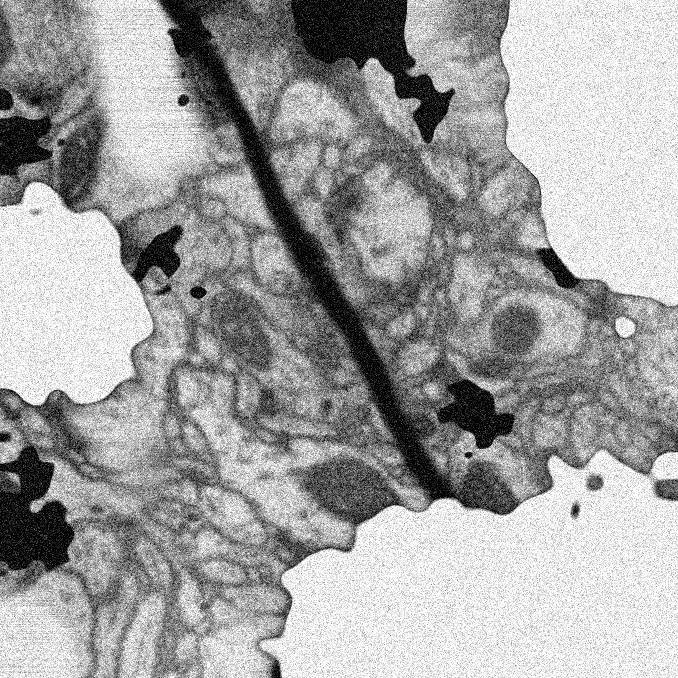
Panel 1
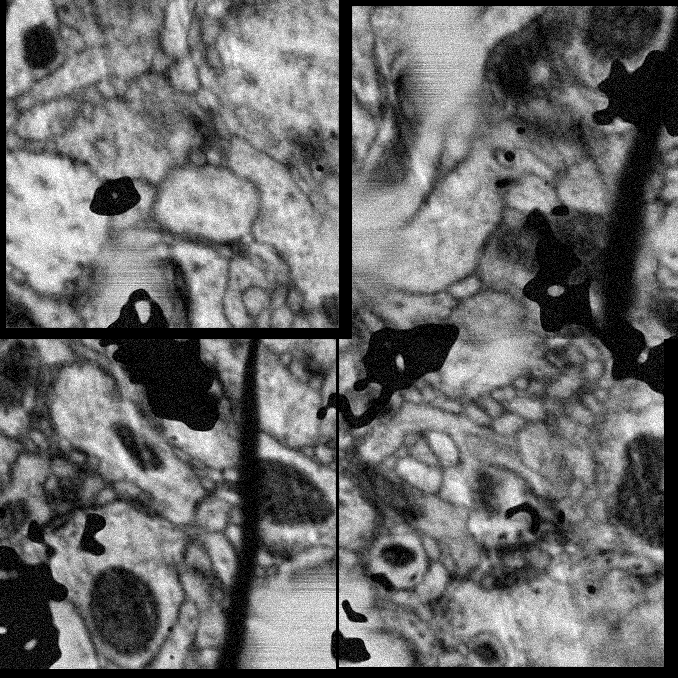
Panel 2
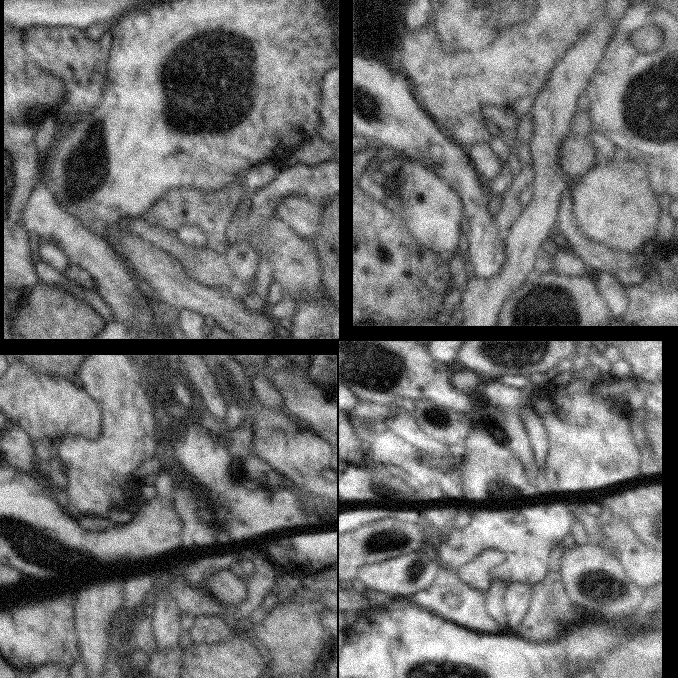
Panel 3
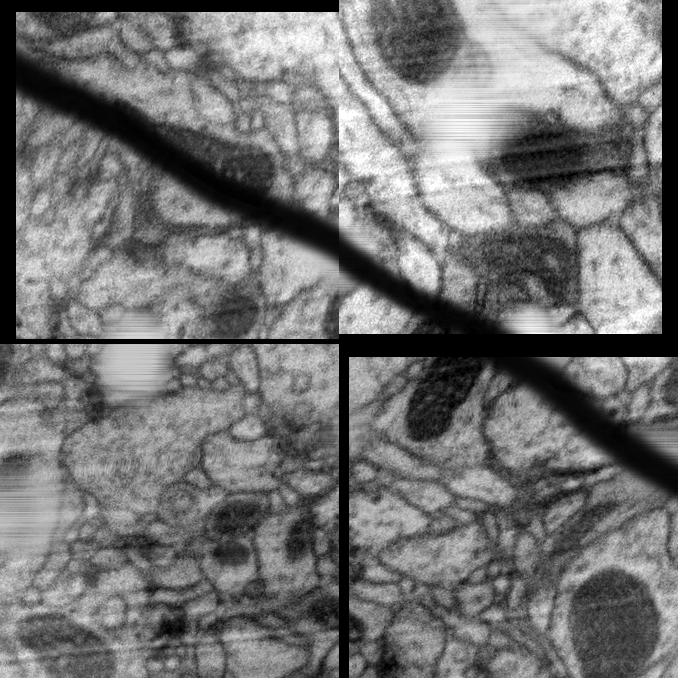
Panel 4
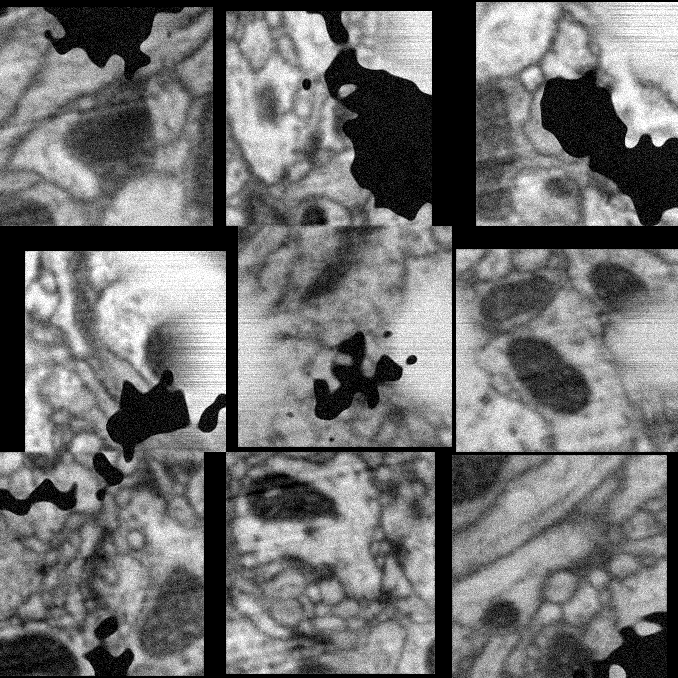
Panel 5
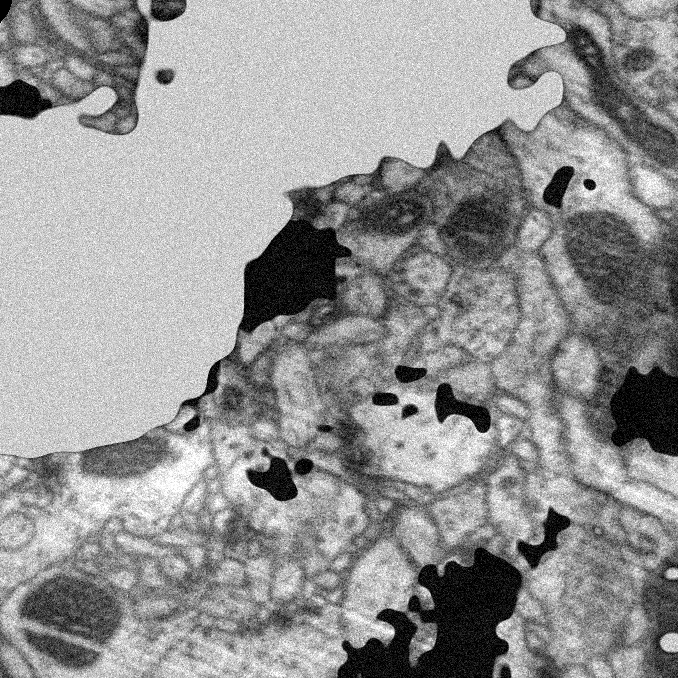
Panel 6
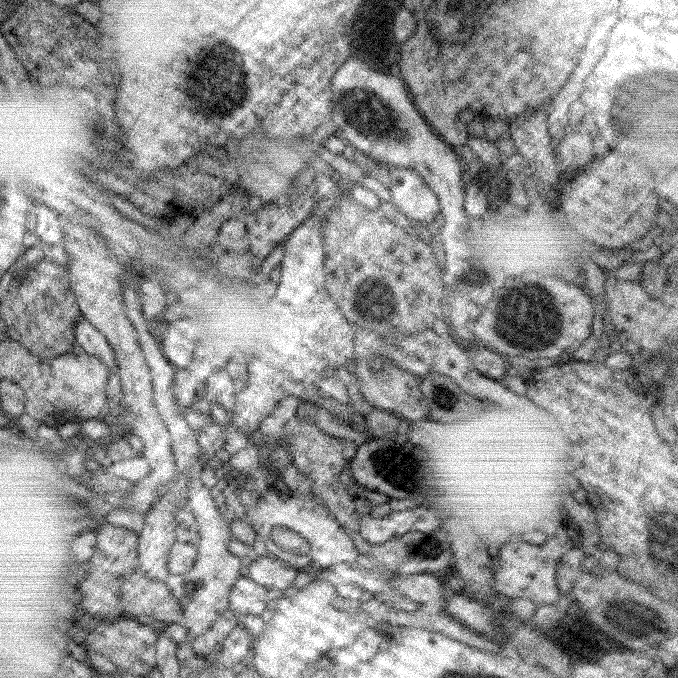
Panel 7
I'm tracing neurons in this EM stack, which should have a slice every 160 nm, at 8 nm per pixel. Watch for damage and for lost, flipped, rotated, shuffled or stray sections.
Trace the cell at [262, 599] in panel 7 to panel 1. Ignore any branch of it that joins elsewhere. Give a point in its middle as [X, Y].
[224, 572]

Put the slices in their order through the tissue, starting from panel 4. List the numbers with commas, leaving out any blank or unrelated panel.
4, 5, 2, 6, 1, 3, 7

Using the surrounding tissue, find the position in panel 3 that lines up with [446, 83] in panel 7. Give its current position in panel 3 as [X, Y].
[461, 79]

